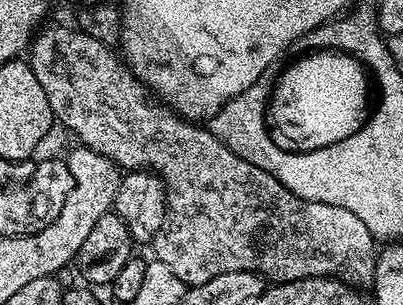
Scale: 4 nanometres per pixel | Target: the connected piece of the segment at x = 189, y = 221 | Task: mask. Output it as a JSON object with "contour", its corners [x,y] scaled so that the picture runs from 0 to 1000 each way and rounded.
{"contour":[[[129,79],[102,89],[89,115],[79,121],[74,154],[65,170],[65,197],[79,213],[79,230],[104,292],[114,302],[114,325],[124,334],[124,361],[141,397],[149,393],[191,446],[206,482],[233,492],[243,505],[266,511],[288,548],[300,557],[365,557],[385,564],[407,593],[407,623],[417,646],[417,695],[407,705],[407,734],[392,754],[385,787],[375,790],[372,813],[380,813],[385,849],[400,852],[462,938],[484,938],[501,925],[521,925],[521,911],[541,911],[541,898],[563,892],[633,892],[655,908],[658,921],[707,931],[722,918],[757,918],[772,905],[809,905],[826,918],[846,918],[854,931],[876,938],[921,934],[923,902],[933,895],[933,843],[938,836],[938,787],[926,774],[923,757],[888,715],[888,702],[868,702],[849,675],[819,675],[809,662],[769,662],[739,649],[690,584],[680,584],[660,557],[610,531],[591,505],[581,505],[548,459],[538,459],[514,416],[494,403],[462,393],[454,380],[439,380],[424,354],[390,334],[372,311],[365,289],[337,259],[305,193],[275,154],[268,154],[243,125],[226,121],[189,85],[166,92],[159,79]]]}

